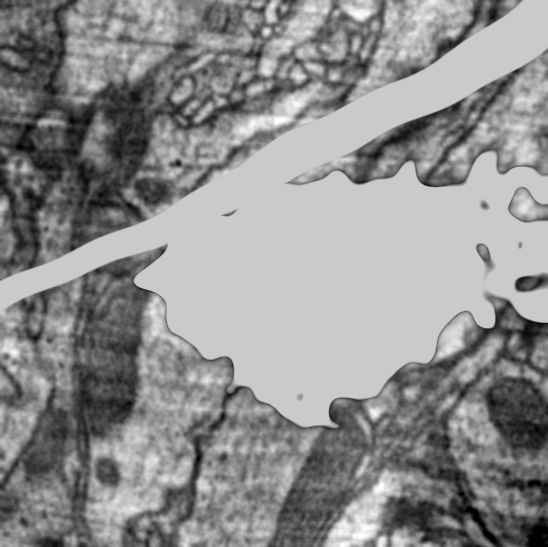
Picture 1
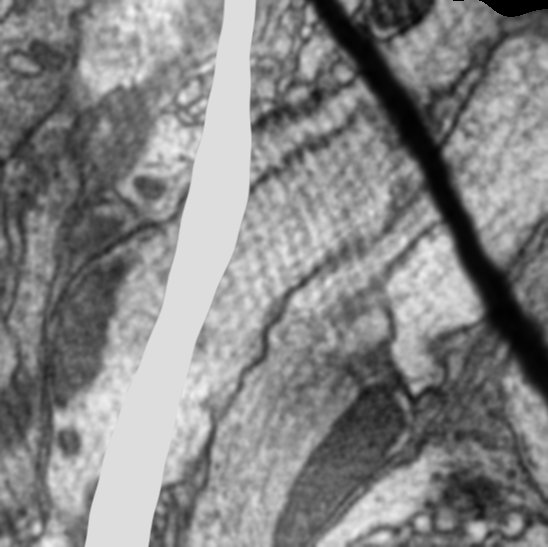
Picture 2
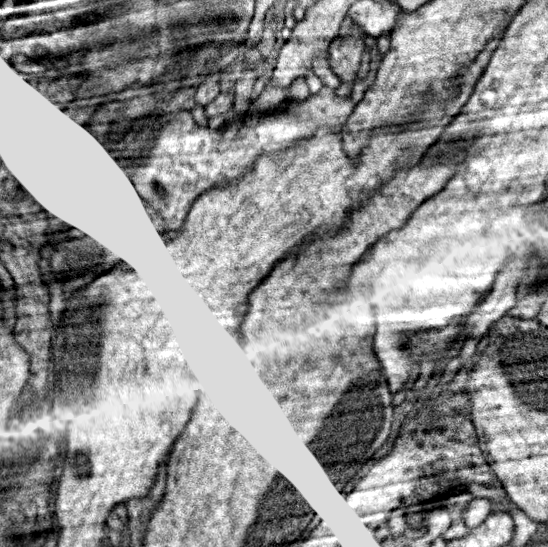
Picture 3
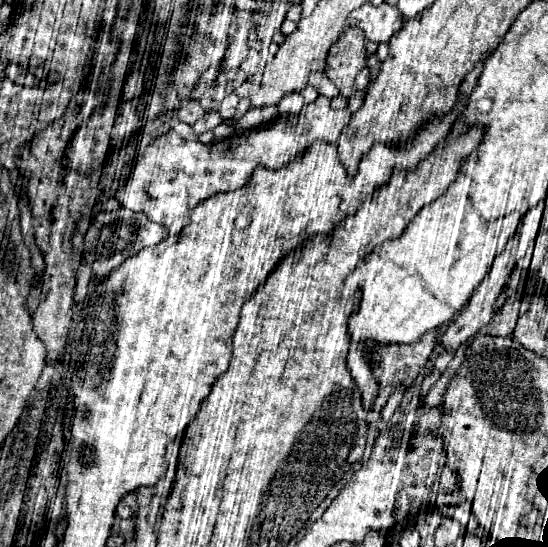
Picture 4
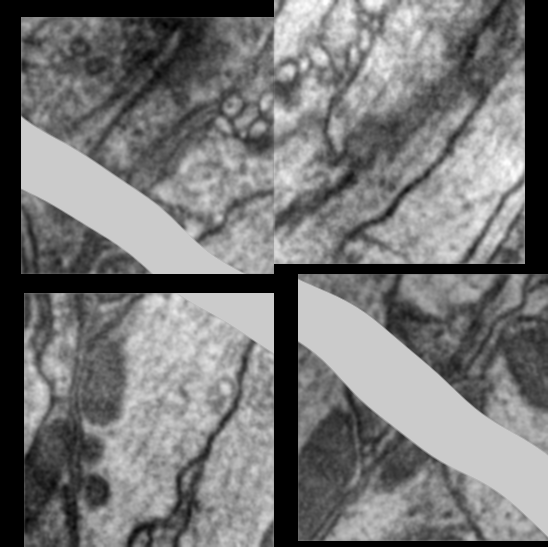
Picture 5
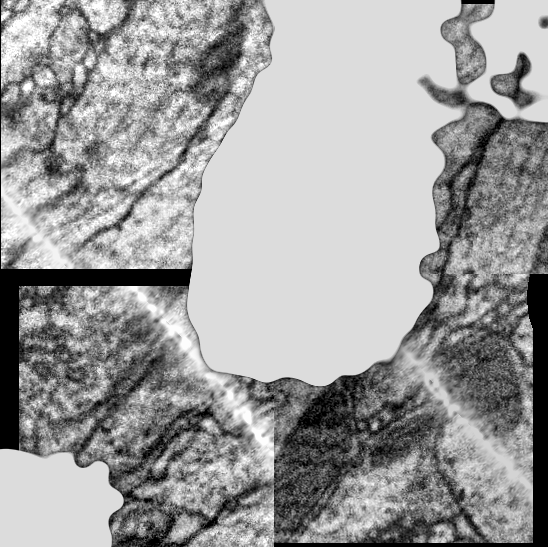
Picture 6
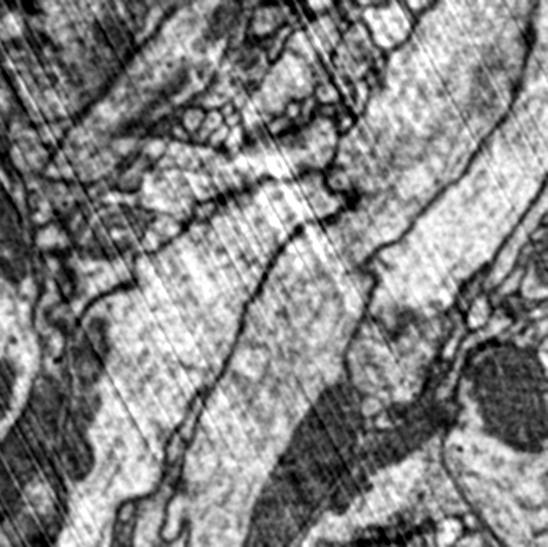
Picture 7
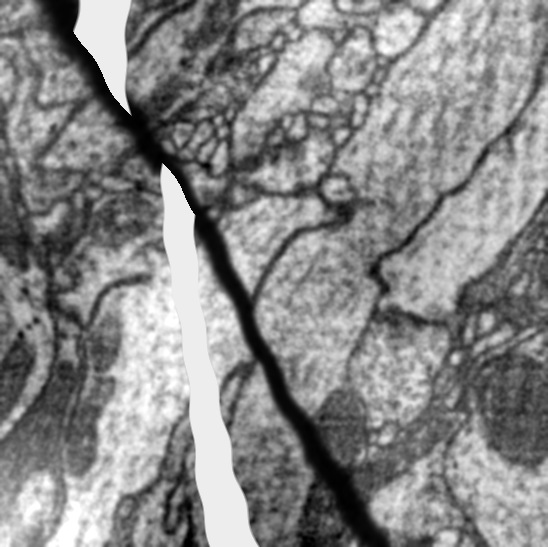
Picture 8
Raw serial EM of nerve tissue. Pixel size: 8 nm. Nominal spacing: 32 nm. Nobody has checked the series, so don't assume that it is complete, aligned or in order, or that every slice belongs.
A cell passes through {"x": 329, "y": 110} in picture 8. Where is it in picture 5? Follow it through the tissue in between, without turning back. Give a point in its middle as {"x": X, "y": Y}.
{"x": 319, "y": 56}

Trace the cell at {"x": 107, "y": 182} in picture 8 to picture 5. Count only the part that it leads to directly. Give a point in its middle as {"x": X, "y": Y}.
{"x": 210, "y": 177}

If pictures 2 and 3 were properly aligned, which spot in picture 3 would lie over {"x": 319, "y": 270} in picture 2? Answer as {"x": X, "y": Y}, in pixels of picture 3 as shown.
{"x": 277, "y": 270}

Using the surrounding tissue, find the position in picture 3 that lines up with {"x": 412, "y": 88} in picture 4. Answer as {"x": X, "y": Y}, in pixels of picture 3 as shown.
{"x": 413, "y": 82}

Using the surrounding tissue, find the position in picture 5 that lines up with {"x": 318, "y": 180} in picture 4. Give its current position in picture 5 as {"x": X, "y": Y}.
{"x": 306, "y": 155}

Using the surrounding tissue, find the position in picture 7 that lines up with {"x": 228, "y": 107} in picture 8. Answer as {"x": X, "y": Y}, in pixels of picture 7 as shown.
{"x": 237, "y": 98}

